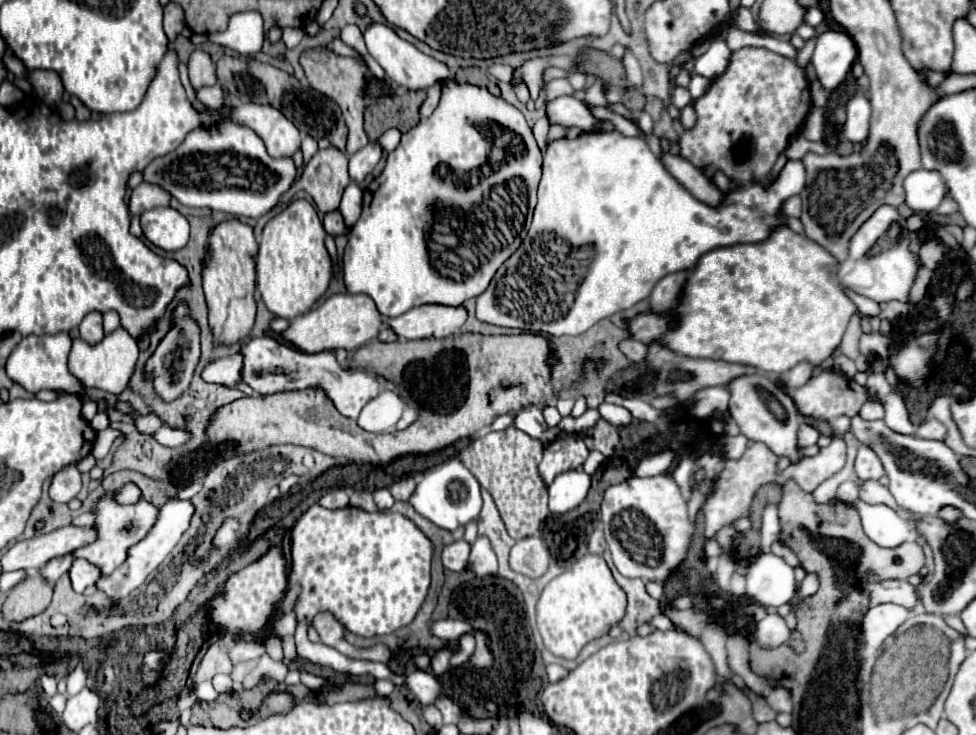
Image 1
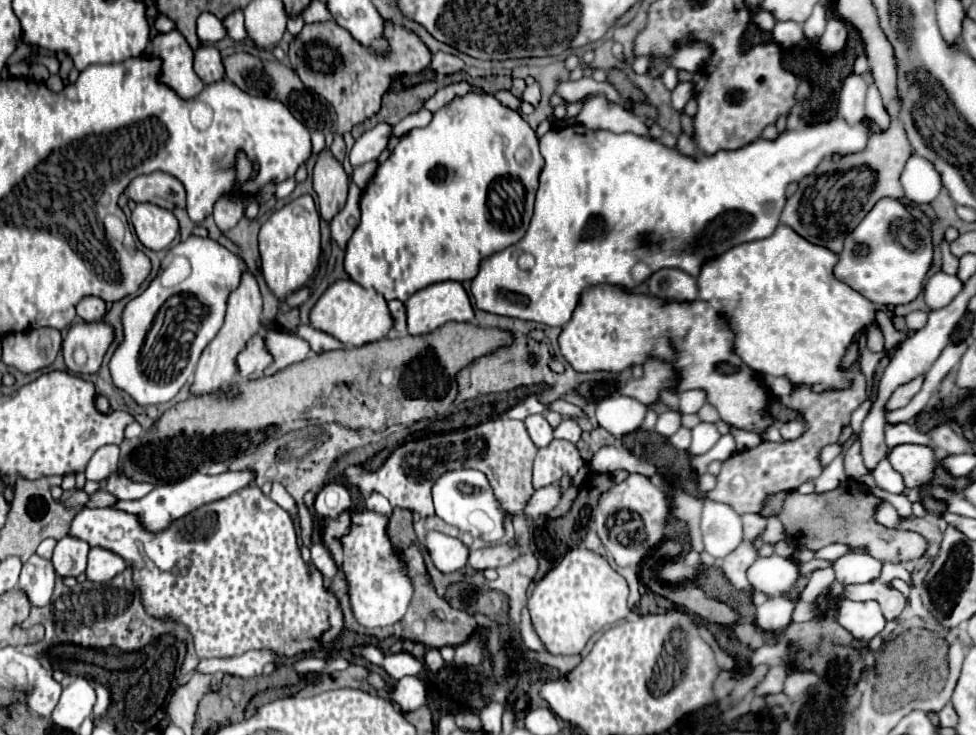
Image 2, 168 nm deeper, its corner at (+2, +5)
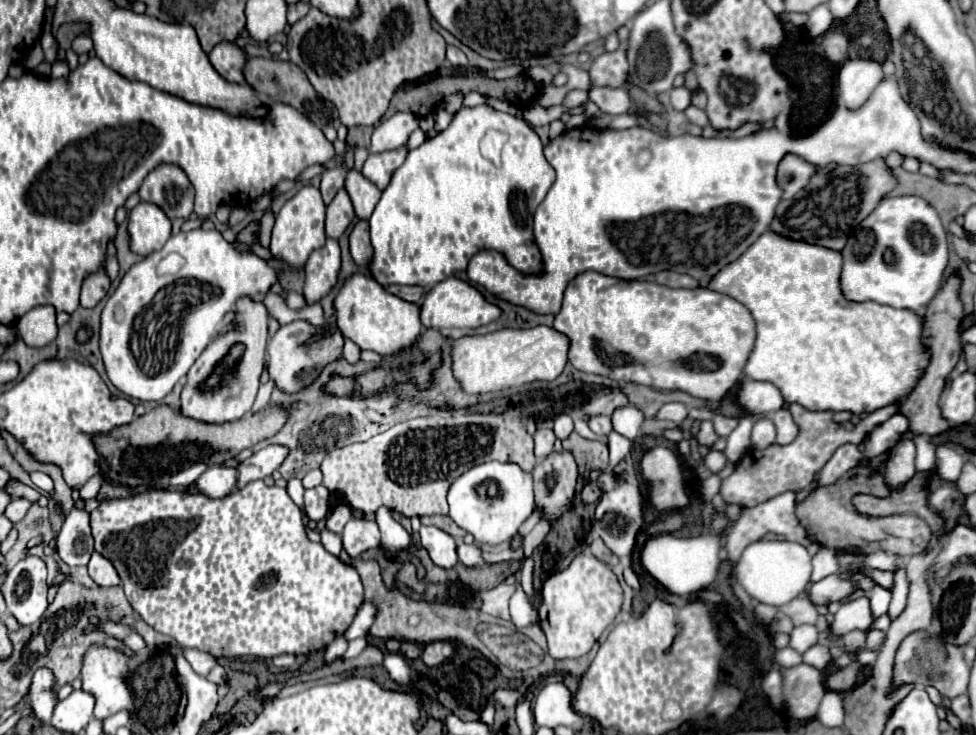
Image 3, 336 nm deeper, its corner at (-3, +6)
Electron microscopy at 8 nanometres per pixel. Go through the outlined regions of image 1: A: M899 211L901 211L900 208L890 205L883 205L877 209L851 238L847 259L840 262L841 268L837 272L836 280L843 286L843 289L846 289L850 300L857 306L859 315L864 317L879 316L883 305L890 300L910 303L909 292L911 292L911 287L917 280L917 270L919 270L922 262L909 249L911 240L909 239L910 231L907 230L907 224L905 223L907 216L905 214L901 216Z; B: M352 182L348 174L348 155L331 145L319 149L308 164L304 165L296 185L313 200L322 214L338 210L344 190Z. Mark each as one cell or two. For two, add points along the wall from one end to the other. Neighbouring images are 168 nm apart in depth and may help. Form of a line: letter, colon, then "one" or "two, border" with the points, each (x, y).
A: two, border (846, 290), (849, 289), (869, 297), (882, 306)
B: one

